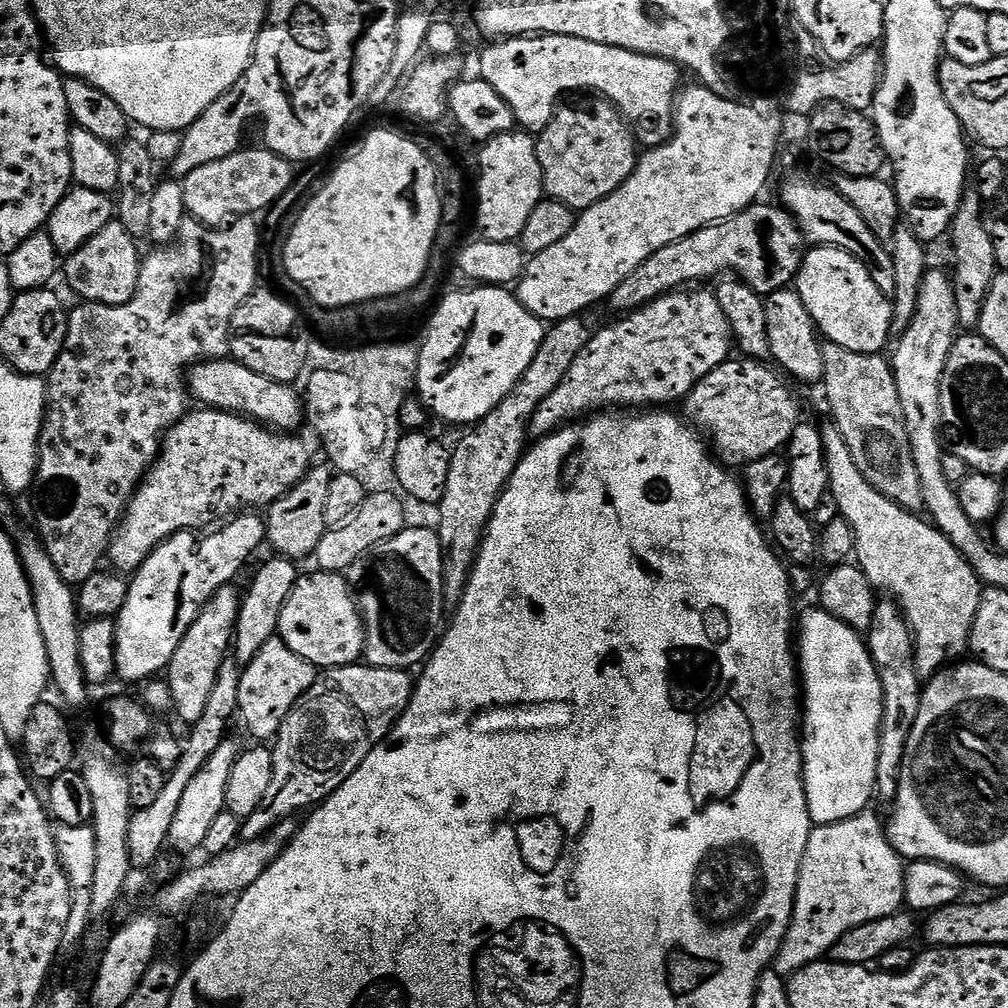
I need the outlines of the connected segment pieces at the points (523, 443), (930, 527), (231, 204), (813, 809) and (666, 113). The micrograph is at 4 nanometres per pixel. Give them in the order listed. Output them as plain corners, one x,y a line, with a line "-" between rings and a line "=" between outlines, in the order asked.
583,315
557,320
545,331
542,346
534,354
534,362
526,366
526,374
468,432
450,452
450,474
446,478
446,494
442,494
439,507
442,514
440,545
444,563
444,607
454,610
460,604
472,568
476,565
476,555
480,552
480,543
484,541
484,531
488,528
496,504
504,493
504,487
510,482
514,470
520,464
530,444
530,429
534,410
558,390
562,378
574,366
574,358
586,350
586,342
594,334
594,328
584,321
=
835,426
823,429
824,457
828,471
828,491
838,502
840,517
854,530
856,543
855,563
866,574
873,589
885,597
891,598
904,613
906,622
912,631
912,641
916,644
916,669
921,681
927,682
945,666
959,661
960,656
970,648
974,618
978,614
978,602
982,585
976,571
966,562
966,558
942,535
939,528
915,512
898,506
890,498
886,498
858,470
858,462
854,462
854,454
850,454
850,446
846,446
846,438
=
245,147
218,162
198,166
189,176
183,177
185,213
203,224
220,226
229,218
252,216
271,208
272,203
292,184
293,165
277,152
259,147
=
813,606
798,620
798,672
802,677
802,739
804,789
813,825
833,824
865,811
876,792
878,742
884,699
865,637
834,614
=
518,36
489,44
492,45
480,56
479,79
485,80
490,86
494,86
494,90
498,90
506,106
510,106
513,121
523,131
540,133
552,121
553,111
558,104
556,99
563,92
576,92
579,88
589,88
592,91
589,93
599,94
603,99
615,104
625,120
629,122
640,120
641,132
638,132
638,136
645,149
657,148
671,138
674,131
674,105
682,88
680,65
666,58
654,58
630,50
611,48
605,44
586,42
573,36

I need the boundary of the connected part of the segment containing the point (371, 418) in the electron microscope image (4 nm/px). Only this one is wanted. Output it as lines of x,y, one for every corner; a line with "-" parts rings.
313,369
304,389
305,417
308,426
320,436
324,450
329,459
329,465
337,473
363,473
363,469
370,465
374,451
380,451
385,442
387,418
377,406
370,406
362,402
360,384
342,372
332,372
326,369

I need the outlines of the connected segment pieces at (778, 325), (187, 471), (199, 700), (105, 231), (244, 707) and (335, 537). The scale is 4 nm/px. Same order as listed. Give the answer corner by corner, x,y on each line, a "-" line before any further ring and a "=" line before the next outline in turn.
789,286
767,293
764,305
766,306
766,334
770,334
770,357
775,367
781,373
791,377
793,381
796,379
804,384
819,385
824,379
822,337
810,310
806,310
806,302
802,302
795,287
=
207,406
199,410
201,412
189,411
164,433
159,456
132,496
106,553
107,559
112,559
111,567
117,573
136,573
142,562
146,562
148,555
164,540
169,540
175,532
204,530
225,518
232,518
249,510
260,510
260,507
263,509
275,503
308,472
308,448
302,441
295,440
295,435
269,430
265,425
249,420
247,416
237,416
235,412
222,412
219,408
=
232,586
219,588
206,602
198,618
194,618
182,642
178,642
178,650
174,650
174,658
170,658
166,669
173,709
184,708
187,704
196,704
197,709
202,709
210,699
210,690
214,690
214,678
218,678
218,670
225,656
229,655
236,635
236,619
240,613
242,596
234,589
=
113,222
102,226
82,250
67,257
62,264
62,276
68,279
68,284
80,295
81,301
90,304
108,304
110,307
122,306
134,298
138,290
138,278
142,263
142,252
136,249
137,237
128,233
126,226
=
274,638
254,654
254,658
243,665
238,686
238,702
240,703
239,719
244,719
248,732
253,736
253,741
271,741
280,732
282,722
290,714
290,710
314,686
318,669
306,658
298,658
286,642
=
369,491
368,497
362,502
354,518
350,518
345,524
339,524
337,528
327,529
324,533
314,553
315,567
321,572
347,573
348,567
362,559
374,546
403,532
405,522
402,502
395,491

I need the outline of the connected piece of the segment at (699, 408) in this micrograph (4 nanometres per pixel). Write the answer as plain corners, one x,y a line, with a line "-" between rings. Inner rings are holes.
729,358
710,370
710,374
706,374
706,378
702,378
702,382
698,382
694,390
688,392
682,404
687,423
701,433
712,432
711,447
715,455
728,466
743,466
758,458
777,455
787,445
796,425
802,420
800,404
795,394
788,389
789,381
775,367
751,358
739,359

